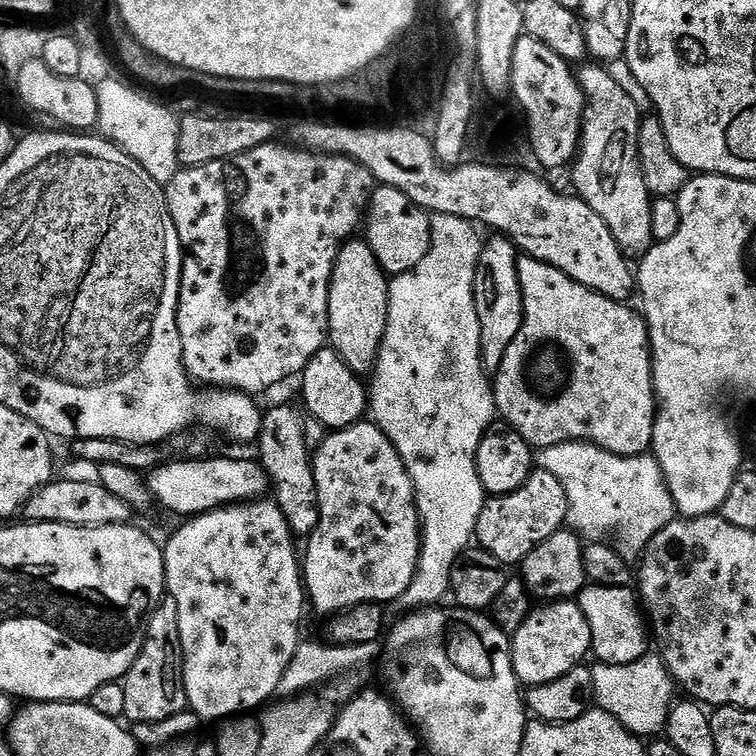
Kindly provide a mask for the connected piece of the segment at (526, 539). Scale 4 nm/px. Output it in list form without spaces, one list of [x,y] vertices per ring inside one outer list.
[[[533,471],[528,480],[519,488],[505,496],[494,496],[485,499],[484,509],[476,523],[475,543],[483,551],[488,552],[501,566],[519,565],[539,544],[546,542],[555,532],[565,527],[568,518],[566,490],[562,490],[562,482],[549,472]]]

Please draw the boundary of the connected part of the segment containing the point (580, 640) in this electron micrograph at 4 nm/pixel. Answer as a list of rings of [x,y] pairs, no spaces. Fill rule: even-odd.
[[[571,599],[548,602],[543,606],[533,607],[526,622],[522,622],[522,626],[511,633],[510,647],[514,674],[521,685],[554,682],[554,678],[562,678],[562,674],[570,674],[570,670],[585,663],[584,655],[587,657],[592,651],[590,626],[579,603]]]

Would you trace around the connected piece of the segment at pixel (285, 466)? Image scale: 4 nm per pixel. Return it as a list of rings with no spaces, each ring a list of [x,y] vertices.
[[[272,408],[260,418],[260,433],[254,441],[258,463],[268,475],[271,487],[276,488],[274,502],[282,510],[282,518],[296,538],[307,538],[318,524],[316,483],[312,473],[310,452],[306,450],[300,420],[292,408]]]

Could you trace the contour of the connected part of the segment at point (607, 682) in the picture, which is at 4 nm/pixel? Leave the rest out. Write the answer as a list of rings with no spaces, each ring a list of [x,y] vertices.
[[[645,654],[638,662],[626,666],[597,663],[592,668],[594,690],[592,691],[599,711],[610,714],[622,722],[622,726],[633,736],[647,738],[655,732],[663,733],[668,723],[674,697],[674,681],[668,673],[668,667],[656,654]]]

